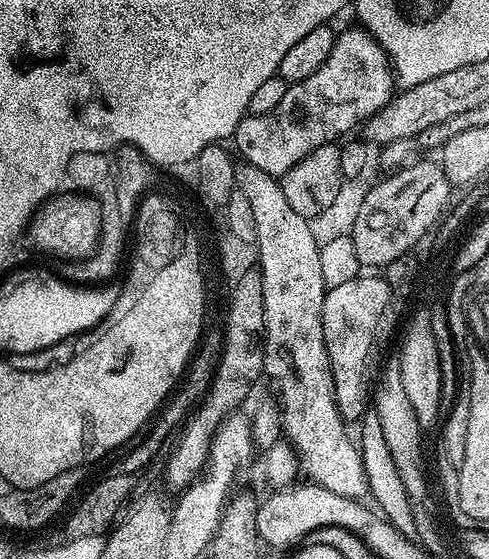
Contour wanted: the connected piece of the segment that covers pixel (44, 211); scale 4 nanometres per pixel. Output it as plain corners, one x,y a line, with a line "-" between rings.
90,193
57,194
34,211
27,227
27,238
39,250
77,261
91,255
99,241
102,224
102,201

